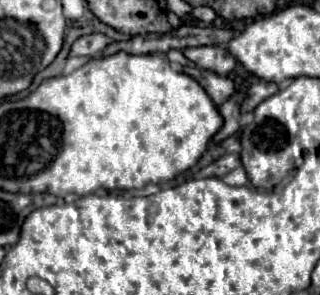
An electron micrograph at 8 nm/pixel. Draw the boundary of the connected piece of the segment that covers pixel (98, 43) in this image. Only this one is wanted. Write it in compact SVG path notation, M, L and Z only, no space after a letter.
M89 34L89 36L81 36L71 44L69 56L83 56L83 58L95 58L103 52L103 48L111 42L111 38L103 36L103 34Z

